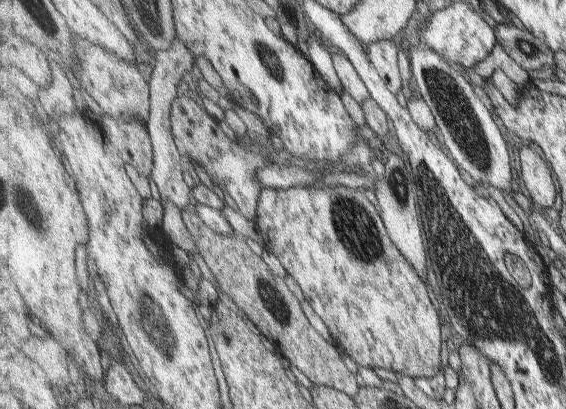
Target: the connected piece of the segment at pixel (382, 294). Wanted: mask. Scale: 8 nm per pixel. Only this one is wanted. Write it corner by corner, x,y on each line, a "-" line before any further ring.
296,186
290,189
275,189
266,188
261,195
258,209
257,209
257,225
258,231
264,241
264,248
281,262
281,265
286,269
286,272
300,283
300,287
304,289
304,295
308,299
309,305
314,307
313,311
324,321
328,327
330,334
334,341
341,346
347,355
355,361
359,366
366,366
367,368
384,369
393,371
397,375
406,375
411,378
414,377
436,377
442,369
442,323
440,323
440,315
428,295
428,287
424,285
424,281
418,277
416,269
408,263
408,259
400,253
400,249
392,243
392,239
388,237
388,231
382,223
382,217
376,209
376,205
372,205
372,201
360,193
354,187
314,187
314,186

